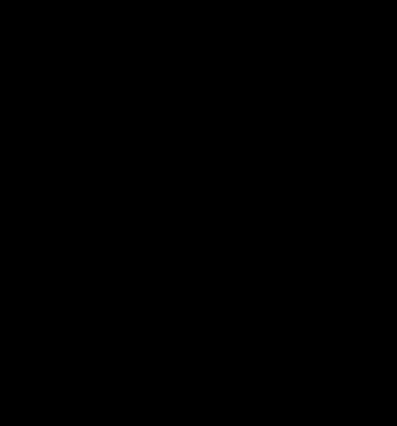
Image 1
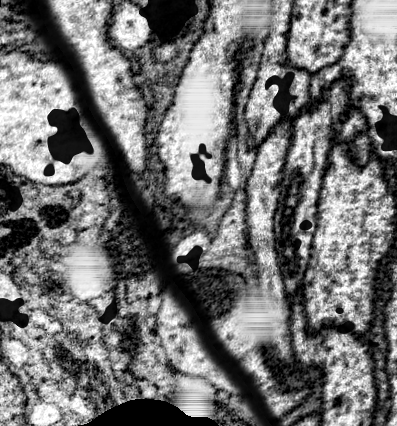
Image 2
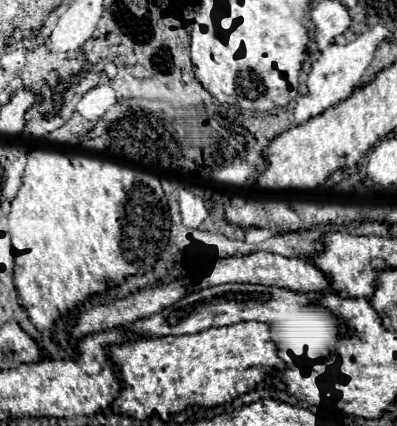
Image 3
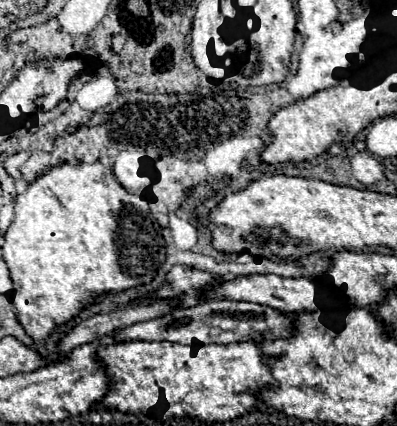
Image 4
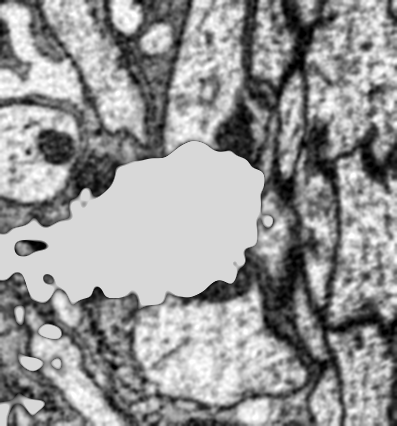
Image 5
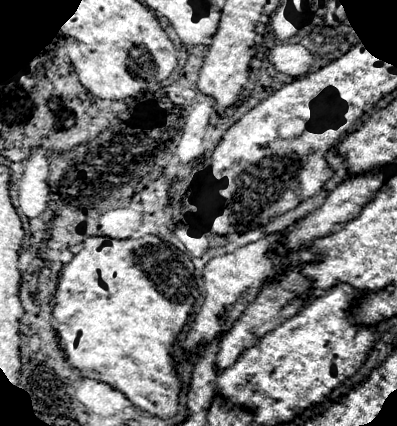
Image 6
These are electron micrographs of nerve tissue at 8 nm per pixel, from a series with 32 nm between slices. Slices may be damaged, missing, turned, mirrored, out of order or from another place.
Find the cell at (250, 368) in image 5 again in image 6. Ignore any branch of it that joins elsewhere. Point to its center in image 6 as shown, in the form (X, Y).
(122, 304)

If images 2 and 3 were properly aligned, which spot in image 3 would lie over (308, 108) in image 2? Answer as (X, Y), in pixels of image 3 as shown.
(332, 301)

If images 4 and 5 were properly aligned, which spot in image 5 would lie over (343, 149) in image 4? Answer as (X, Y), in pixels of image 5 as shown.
(137, 63)

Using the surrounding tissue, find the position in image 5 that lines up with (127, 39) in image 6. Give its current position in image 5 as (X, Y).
(28, 137)

